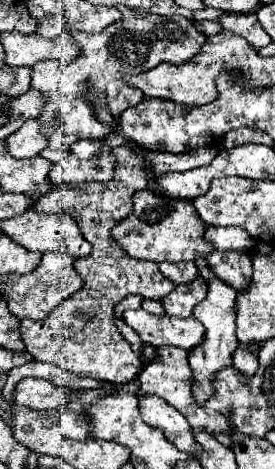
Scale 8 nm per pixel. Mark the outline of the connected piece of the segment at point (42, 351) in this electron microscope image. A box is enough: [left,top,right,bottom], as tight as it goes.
[22,146,218,384]

